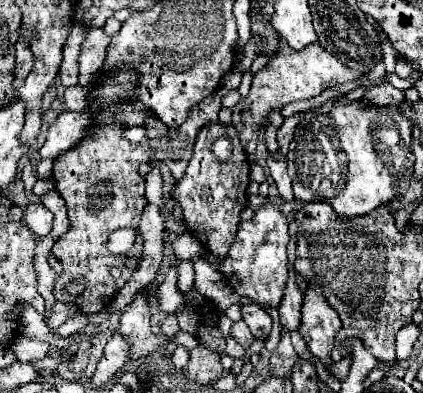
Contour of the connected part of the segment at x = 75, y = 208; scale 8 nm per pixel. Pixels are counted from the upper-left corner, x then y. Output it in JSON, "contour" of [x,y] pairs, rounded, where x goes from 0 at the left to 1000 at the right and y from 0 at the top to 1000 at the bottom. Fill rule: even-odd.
{"contour":[[[227,244],[227,254],[217,254],[208,270],[217,316],[199,326],[199,351],[175,377],[147,387],[128,407],[123,427],[132,483],[151,504],[165,550],[165,585],[123,631],[123,646],[151,677],[151,692],[128,728],[128,753],[142,768],[184,768],[189,789],[203,799],[255,784],[279,738],[312,702],[312,687],[293,677],[293,662],[336,656],[336,621],[317,621],[298,651],[270,651],[251,631],[255,601],[270,585],[298,575],[326,585],[336,534],[350,519],[340,499],[340,453],[331,448],[331,422],[359,422],[359,402],[350,377],[293,351],[293,331],[303,326],[284,305],[293,265],[298,254]],[[184,707],[203,712],[203,733],[189,743],[189,753],[170,758],[156,733]]]}

